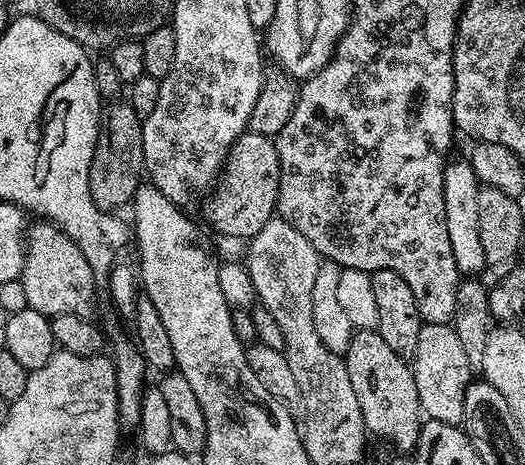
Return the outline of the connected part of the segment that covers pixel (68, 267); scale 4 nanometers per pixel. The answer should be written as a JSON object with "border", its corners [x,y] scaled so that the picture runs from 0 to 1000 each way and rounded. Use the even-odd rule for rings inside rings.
{"border":[[[70,473],[65,480],[65,486],[61,480],[53,488],[48,505],[48,566],[40,578],[36,600],[44,611],[44,619],[51,626],[55,665],[84,675],[93,684],[133,675],[135,680],[158,680],[175,686],[179,682],[177,656],[185,649],[189,611],[173,585],[173,568],[166,568],[166,551],[158,551],[158,542],[147,531],[143,516],[135,516],[135,508],[122,503],[101,480],[84,473]]]}

